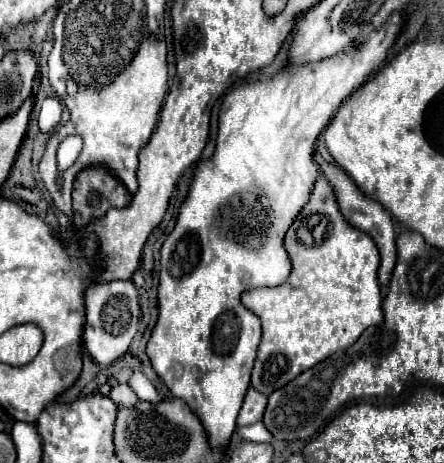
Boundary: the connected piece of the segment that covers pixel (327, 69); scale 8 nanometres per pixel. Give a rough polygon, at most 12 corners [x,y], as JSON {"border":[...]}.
{"border":[[403,17],[221,103],[147,343],[215,447],[323,175],[317,137]]}

